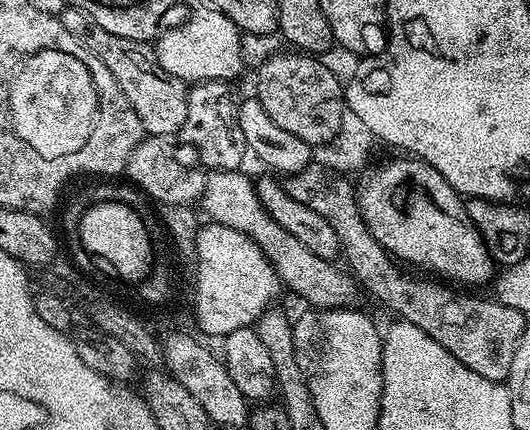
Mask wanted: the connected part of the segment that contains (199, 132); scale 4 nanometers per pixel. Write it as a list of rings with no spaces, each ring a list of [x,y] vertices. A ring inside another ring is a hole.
[[[219,79],[210,83],[195,83],[189,87],[187,121],[183,121],[179,139],[197,150],[202,163],[200,166],[210,172],[236,171],[247,156],[243,129],[239,129],[239,99],[233,96],[229,87],[232,86],[228,82]]]

